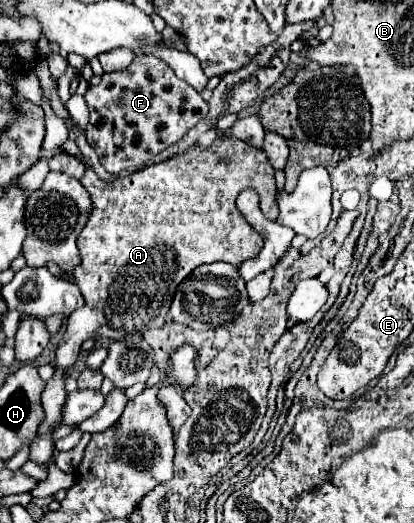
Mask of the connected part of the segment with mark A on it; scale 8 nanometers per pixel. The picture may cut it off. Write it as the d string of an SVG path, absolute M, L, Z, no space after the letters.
M219 137L213 145L201 147L195 145L185 151L185 155L177 155L173 159L161 161L157 165L149 165L129 177L121 177L115 183L105 185L91 167L87 167L83 179L83 187L89 191L93 209L89 221L85 223L77 247L81 251L81 263L71 271L73 283L79 287L85 307L73 311L69 315L69 325L63 335L63 341L57 347L55 355L55 373L47 381L43 391L43 411L45 419L37 429L37 435L45 435L45 431L53 431L57 427L57 419L61 419L61 407L65 407L67 391L65 379L69 369L75 365L81 345L89 337L99 339L125 339L131 335L141 335L149 329L163 327L167 319L169 305L173 301L177 285L199 265L225 261L231 265L241 265L245 259L255 257L261 247L261 235L247 223L245 215L237 209L237 195L245 189L255 189L260 195L260 209L264 215L275 221L278 207L275 201L275 171L267 161L263 149L251 149L243 141L233 137Z

